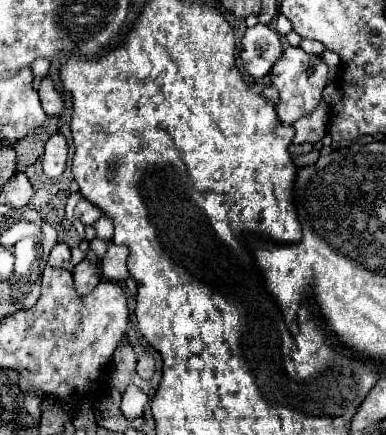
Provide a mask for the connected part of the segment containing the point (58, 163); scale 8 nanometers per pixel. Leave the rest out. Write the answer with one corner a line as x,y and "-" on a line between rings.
54,133
48,143
46,143
46,153
42,155
42,167
44,173
50,179
56,179
62,175
62,171
66,169
66,159
68,159
68,147
66,147
66,139
62,133

